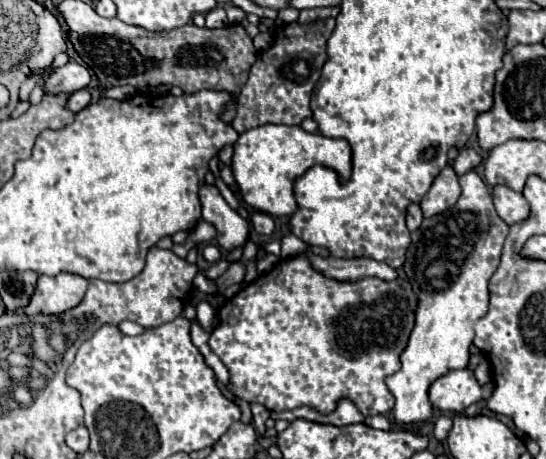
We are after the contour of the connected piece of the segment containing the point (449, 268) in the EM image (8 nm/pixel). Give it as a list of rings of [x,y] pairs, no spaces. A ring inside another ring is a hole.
[[[476,171],[460,177],[462,195],[456,205],[436,217],[424,219],[412,233],[404,273],[418,297],[414,329],[400,355],[402,367],[386,377],[396,405],[398,423],[426,421],[432,415],[428,387],[440,375],[468,365],[468,349],[474,339],[474,323],[488,311],[488,281],[500,265],[508,225],[498,217],[492,195]],[[432,253],[436,255],[432,259]]]

